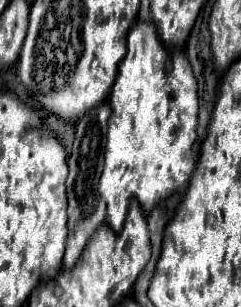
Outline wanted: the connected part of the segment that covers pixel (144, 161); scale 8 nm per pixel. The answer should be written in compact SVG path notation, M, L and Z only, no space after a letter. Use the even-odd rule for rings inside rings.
M137 20L129 34L127 34L127 54L125 58L121 60L119 64L119 74L117 74L117 80L111 88L111 94L109 94L109 106L111 106L111 118L109 118L109 130L107 130L107 154L105 154L105 168L103 168L103 174L101 174L101 182L99 182L99 192L103 196L103 200L107 202L107 224L111 224L111 228L119 230L123 226L123 220L125 220L125 214L127 214L127 206L129 206L129 200L135 198L139 200L139 204L149 212L159 200L167 198L173 190L181 188L181 186L187 186L189 184L189 178L195 170L195 156L193 156L193 142L195 142L195 126L197 126L197 112L199 112L199 96L197 96L197 82L195 82L195 76L193 76L193 70L191 70L191 64L187 60L187 54L183 50L169 50L159 34L157 34L157 28L153 22L143 22L143 20Z

